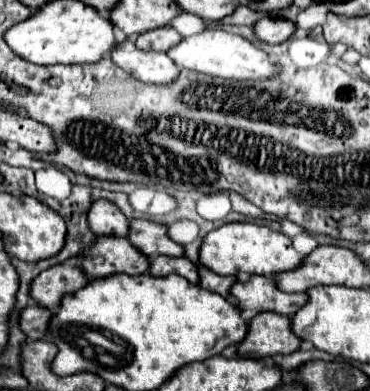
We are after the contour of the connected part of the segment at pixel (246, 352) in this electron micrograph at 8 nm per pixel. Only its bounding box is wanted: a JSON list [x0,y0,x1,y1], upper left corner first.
[237,311,301,359]

